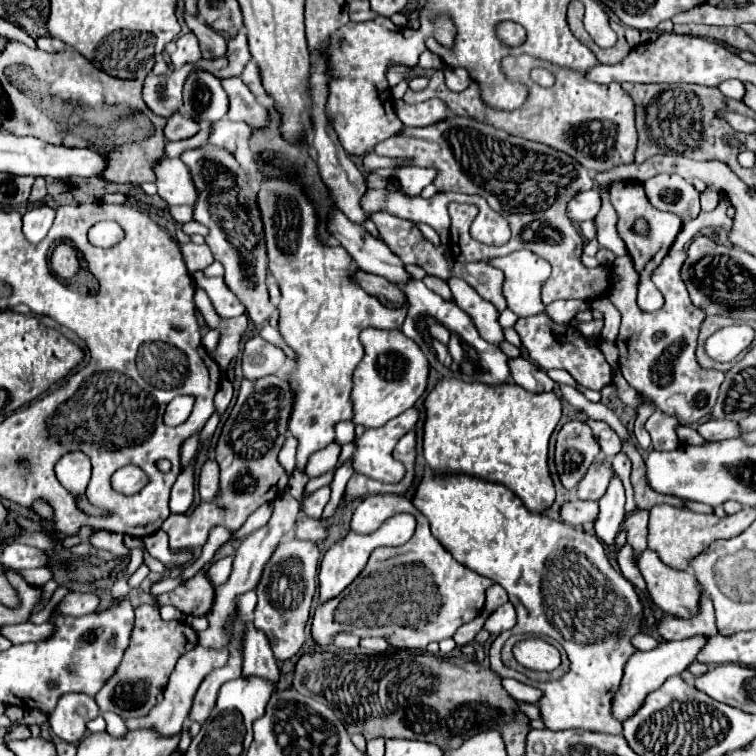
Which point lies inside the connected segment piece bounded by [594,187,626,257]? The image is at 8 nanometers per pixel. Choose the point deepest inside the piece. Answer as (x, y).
(606, 234)

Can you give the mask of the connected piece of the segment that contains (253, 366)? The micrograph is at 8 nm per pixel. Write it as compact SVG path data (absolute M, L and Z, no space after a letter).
M254 335L246 341L242 353L242 371L244 377L264 377L270 373L278 373L284 363L284 351L264 341L260 335Z

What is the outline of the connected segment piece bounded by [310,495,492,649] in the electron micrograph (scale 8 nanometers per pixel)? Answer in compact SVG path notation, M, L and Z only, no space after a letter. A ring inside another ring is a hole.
M368 495L362 499L362 503L356 507L350 529L356 533L368 533L368 525L382 525L386 517L392 517L394 513L412 513L416 517L416 533L406 543L406 547L380 547L370 553L370 559L364 567L364 571L344 589L338 597L322 603L316 607L310 633L316 645L326 647L334 641L338 633L352 633L356 637L382 637L394 647L404 649L426 649L432 641L442 641L454 635L454 631L464 625L466 621L472 621L484 607L484 593L492 585L490 579L474 573L472 569L458 563L442 545L440 541L430 533L428 519L414 507L414 503L404 495ZM376 551L396 551L396 555L388 559L378 559Z

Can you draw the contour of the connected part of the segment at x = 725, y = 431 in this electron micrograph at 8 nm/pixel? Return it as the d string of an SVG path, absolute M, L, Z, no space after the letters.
M710 419L710 421L704 421L700 427L698 427L698 433L708 439L708 441L722 441L722 439L734 439L740 435L736 423L730 423L730 421L716 421L716 419Z

